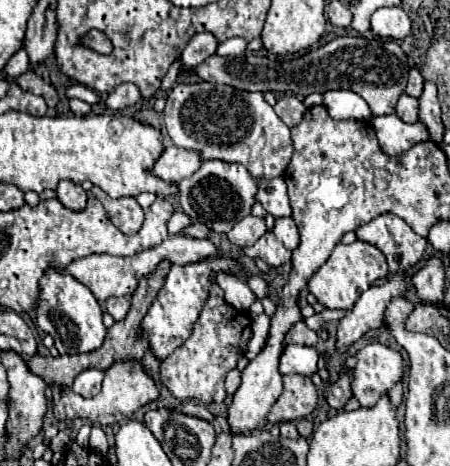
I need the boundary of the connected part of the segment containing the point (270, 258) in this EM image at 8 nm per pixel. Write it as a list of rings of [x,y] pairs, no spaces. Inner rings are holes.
[[[267,231],[255,245],[245,247],[243,253],[249,255],[251,259],[259,257],[267,265],[271,265],[271,267],[281,267],[281,265],[285,265],[285,263],[291,261],[291,251],[285,249],[283,243],[279,243],[277,237],[271,231]]]

